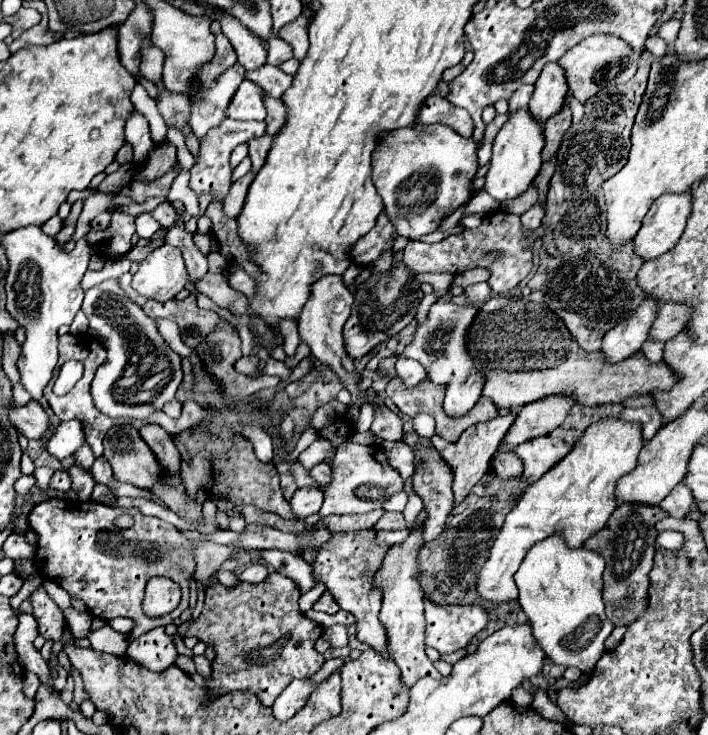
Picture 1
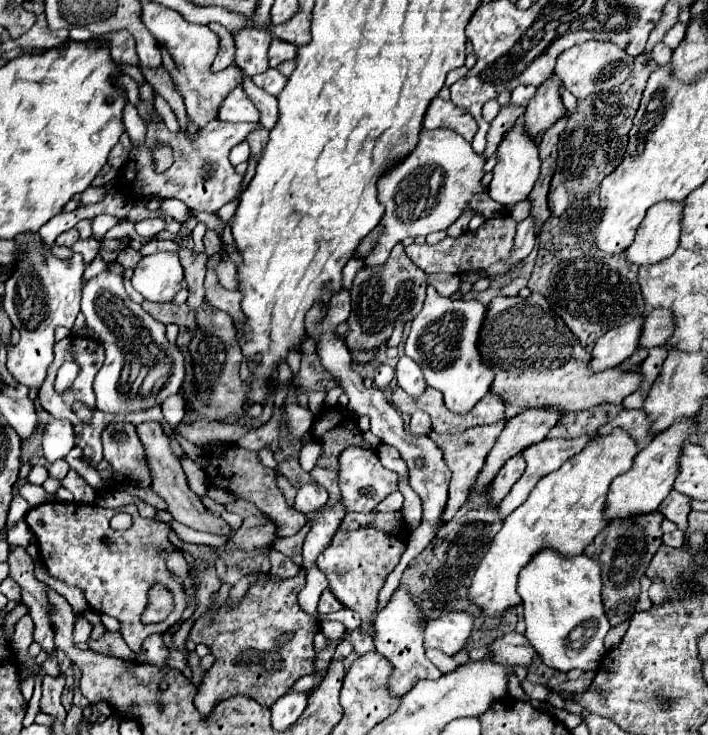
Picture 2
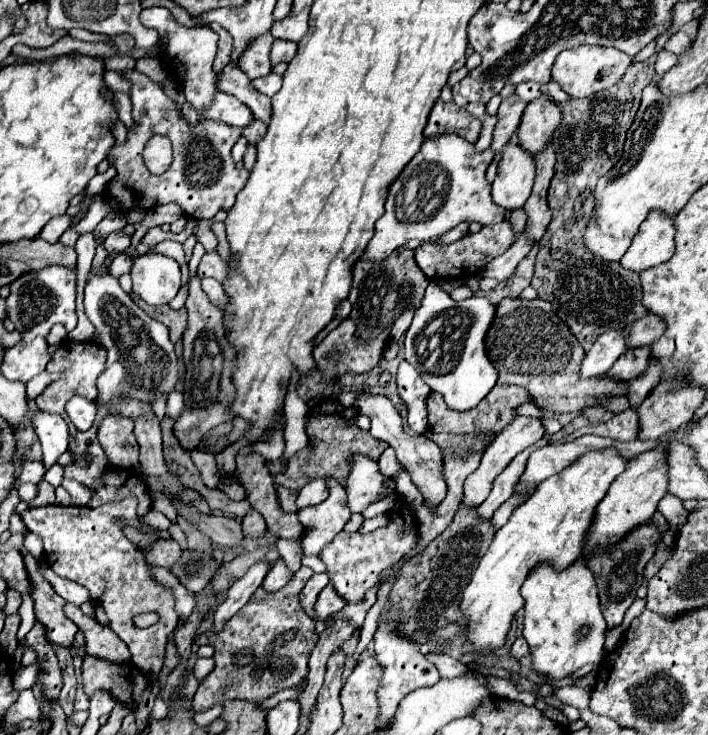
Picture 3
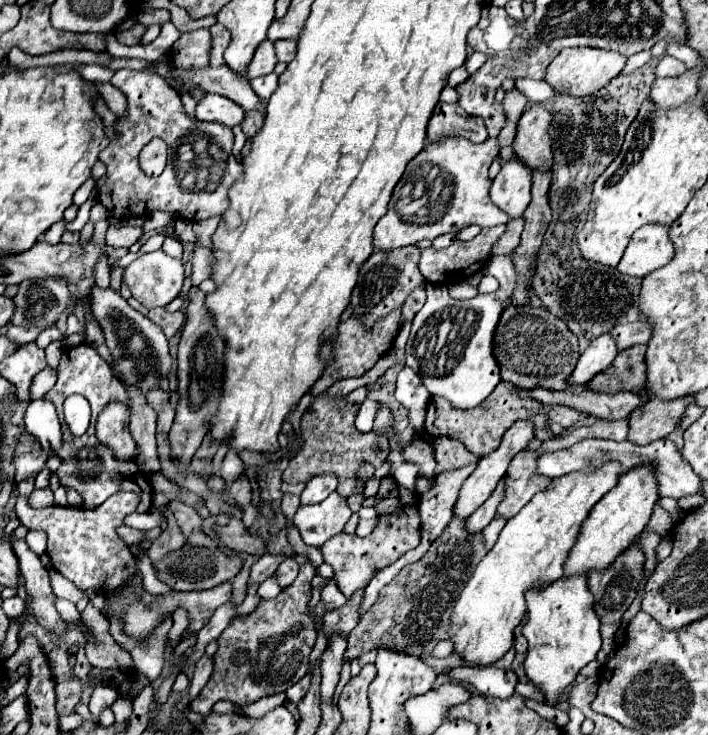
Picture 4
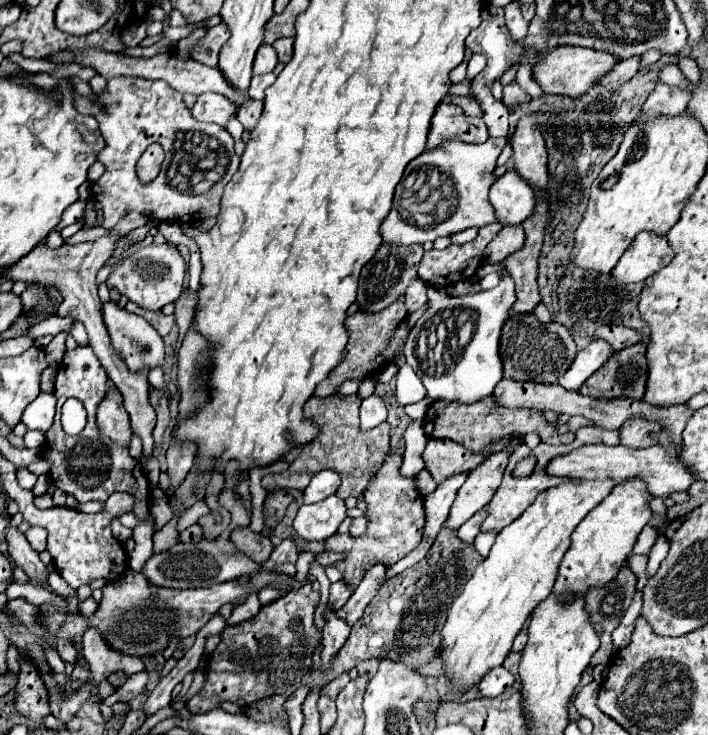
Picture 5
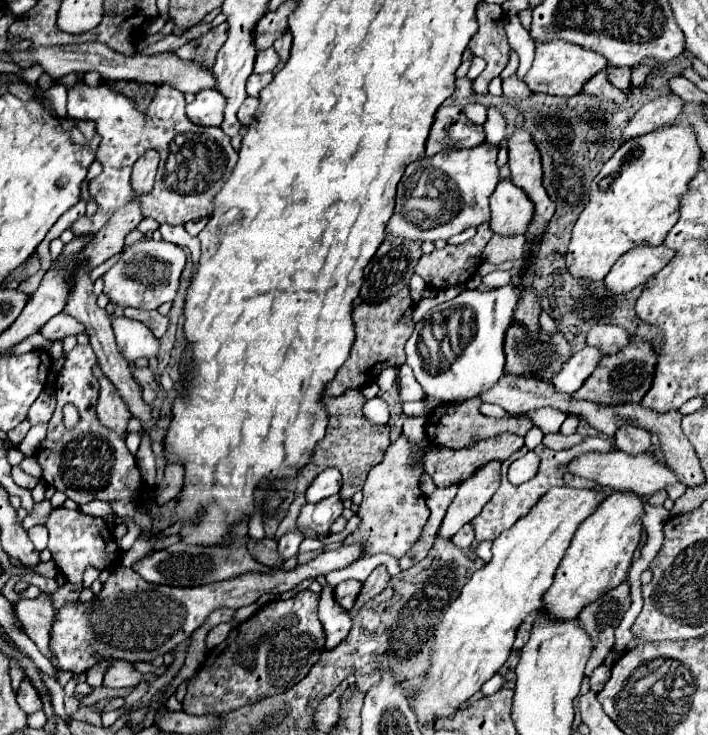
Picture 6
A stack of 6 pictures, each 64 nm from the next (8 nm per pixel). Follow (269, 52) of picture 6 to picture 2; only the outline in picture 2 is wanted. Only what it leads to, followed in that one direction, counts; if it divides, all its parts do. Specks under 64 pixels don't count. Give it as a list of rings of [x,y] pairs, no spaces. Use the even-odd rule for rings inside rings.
[[[242,28],[240,32],[232,32],[232,36],[234,36],[234,44],[236,44],[236,66],[240,66],[246,76],[264,72],[268,68],[268,44],[272,40],[270,32],[256,30],[256,28]]]

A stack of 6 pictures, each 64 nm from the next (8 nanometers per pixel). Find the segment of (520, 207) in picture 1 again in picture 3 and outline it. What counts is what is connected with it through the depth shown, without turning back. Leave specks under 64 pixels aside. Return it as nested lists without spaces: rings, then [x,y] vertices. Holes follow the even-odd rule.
[[[524,208],[512,210],[512,212],[510,212],[510,220],[512,220],[512,226],[514,226],[516,234],[518,234],[518,232],[526,226],[526,212],[524,212]]]

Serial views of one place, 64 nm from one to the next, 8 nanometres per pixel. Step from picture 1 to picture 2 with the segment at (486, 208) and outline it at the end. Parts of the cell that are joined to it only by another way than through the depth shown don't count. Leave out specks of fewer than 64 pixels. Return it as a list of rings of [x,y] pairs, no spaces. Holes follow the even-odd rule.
[[[468,210],[468,212],[464,212],[464,216],[460,216],[460,220],[456,220],[446,232],[448,232],[448,236],[460,236],[460,234],[464,234],[466,230],[468,230],[468,222],[470,222],[470,218],[474,216],[474,212],[472,210]]]

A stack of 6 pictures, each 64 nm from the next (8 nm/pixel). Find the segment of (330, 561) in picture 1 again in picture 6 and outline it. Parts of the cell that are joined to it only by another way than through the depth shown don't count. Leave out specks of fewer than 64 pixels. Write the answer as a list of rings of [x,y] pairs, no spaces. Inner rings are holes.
[[[400,436],[394,444],[390,444],[390,448],[384,454],[384,460],[378,466],[374,466],[366,478],[362,490],[364,500],[358,510],[362,524],[354,534],[342,540],[342,544],[360,544],[360,540],[364,540],[362,558],[378,552],[386,552],[394,558],[400,558],[420,538],[422,526],[428,520],[428,506],[424,502],[424,494],[418,488],[418,480],[424,470],[422,470],[422,460],[416,468],[410,468],[408,456],[410,456],[410,444],[406,436]]]

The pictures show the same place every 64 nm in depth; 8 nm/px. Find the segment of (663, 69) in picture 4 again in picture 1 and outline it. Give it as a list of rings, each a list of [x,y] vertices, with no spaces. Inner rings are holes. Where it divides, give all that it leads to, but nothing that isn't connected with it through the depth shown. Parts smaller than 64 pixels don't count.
[[[648,36],[644,46],[646,46],[646,50],[648,50],[650,54],[654,54],[656,58],[660,58],[660,56],[664,56],[664,54],[668,52],[668,44],[664,44],[664,40],[658,38],[658,36]]]

